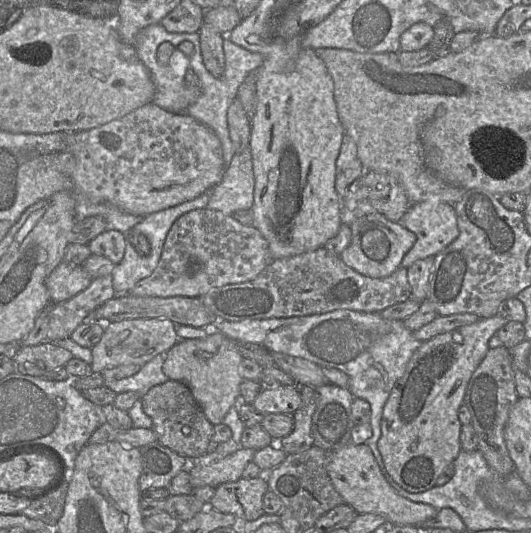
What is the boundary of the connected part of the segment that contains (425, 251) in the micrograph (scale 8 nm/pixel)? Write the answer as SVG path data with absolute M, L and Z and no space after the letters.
M442 201L410 205L401 223L416 235L414 245L402 260L406 268L419 259L436 256L459 235L454 206Z

